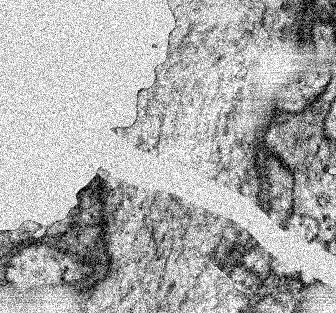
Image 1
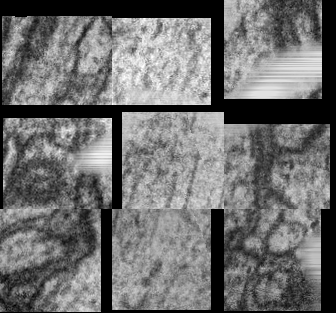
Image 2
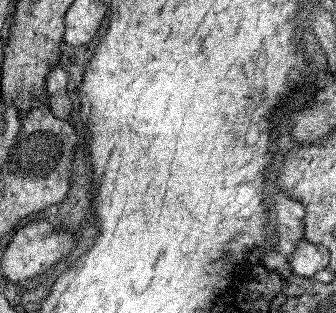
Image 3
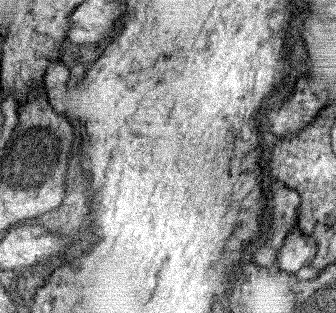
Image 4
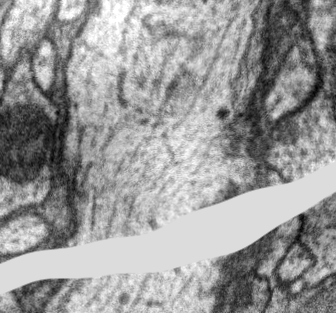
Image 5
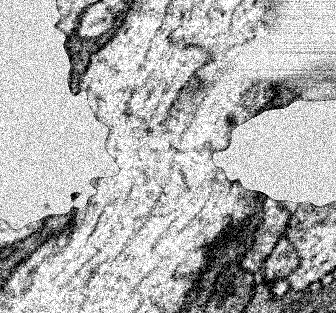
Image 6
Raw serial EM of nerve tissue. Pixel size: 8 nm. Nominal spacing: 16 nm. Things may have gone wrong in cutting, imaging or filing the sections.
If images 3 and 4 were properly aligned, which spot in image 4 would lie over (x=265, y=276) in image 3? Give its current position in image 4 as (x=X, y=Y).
(x=256, y=276)

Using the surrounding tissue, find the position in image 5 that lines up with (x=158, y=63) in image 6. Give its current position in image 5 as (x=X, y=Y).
(x=140, y=47)

